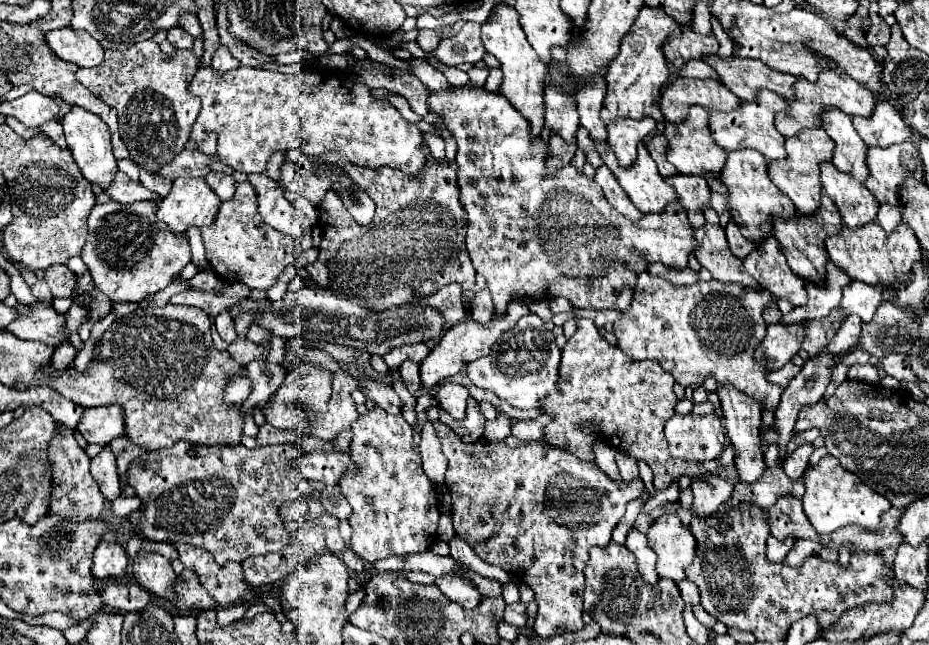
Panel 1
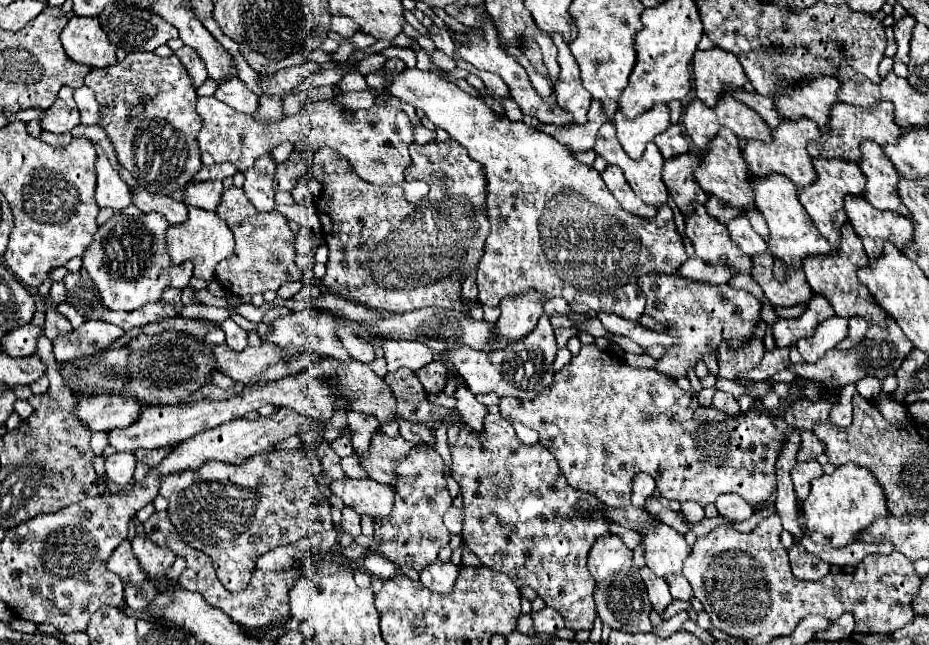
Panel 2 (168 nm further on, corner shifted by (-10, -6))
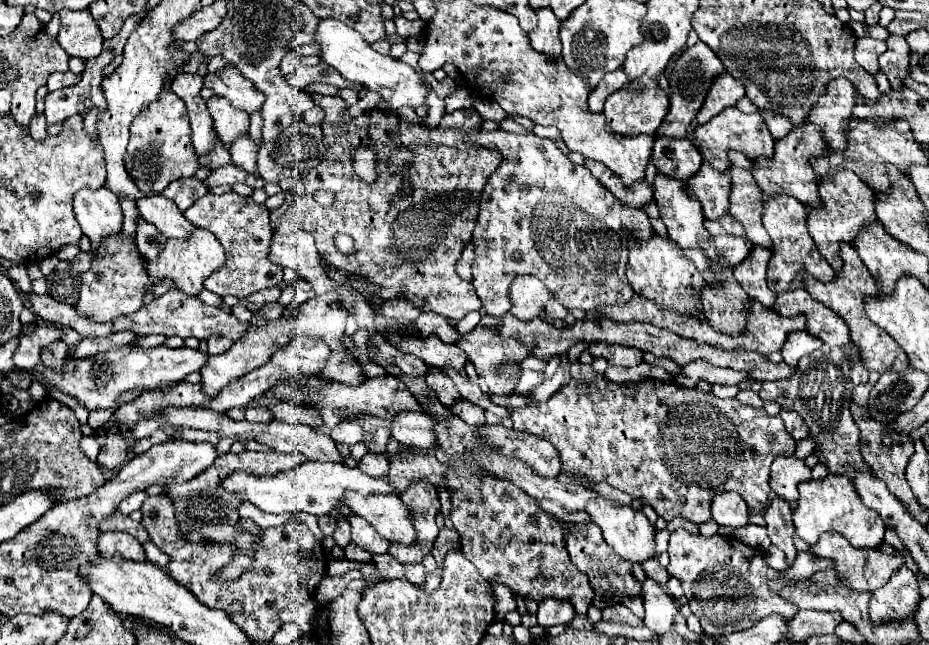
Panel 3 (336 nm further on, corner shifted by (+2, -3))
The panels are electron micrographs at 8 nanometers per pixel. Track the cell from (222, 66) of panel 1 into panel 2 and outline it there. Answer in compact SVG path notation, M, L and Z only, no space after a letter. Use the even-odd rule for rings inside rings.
M240 77L224 79L224 83L218 83L214 97L224 101L226 105L230 105L236 111L242 111L242 113L254 113L258 109L256 93L248 91L246 83Z

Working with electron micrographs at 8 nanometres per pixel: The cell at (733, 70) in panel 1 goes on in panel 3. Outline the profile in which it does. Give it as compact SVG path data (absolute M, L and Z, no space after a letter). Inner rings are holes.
M838 78L828 84L826 94L812 108L808 122L822 128L830 148L844 148L844 120L854 116L852 108L856 102L858 90L852 86L852 82Z

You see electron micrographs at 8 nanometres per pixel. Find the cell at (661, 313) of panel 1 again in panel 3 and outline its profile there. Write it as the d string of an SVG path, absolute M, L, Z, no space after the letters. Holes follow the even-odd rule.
M654 236L648 244L630 244L630 258L626 276L640 296L654 300L664 308L676 308L682 314L700 314L700 292L704 290L704 278L694 268L692 260L682 256L682 250L672 240Z

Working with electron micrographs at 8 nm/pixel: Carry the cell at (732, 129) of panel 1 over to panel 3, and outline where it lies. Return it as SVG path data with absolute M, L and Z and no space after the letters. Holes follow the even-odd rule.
M802 124L802 126L794 128L782 140L776 140L776 150L774 150L772 158L760 158L758 162L754 162L752 176L756 178L758 186L762 188L762 192L768 198L772 198L772 196L792 196L808 208L820 208L818 176L816 176L816 172L812 172L810 158L812 156L822 156L824 152L830 152L830 150L828 150L828 144L826 144L820 128L816 128L816 124Z

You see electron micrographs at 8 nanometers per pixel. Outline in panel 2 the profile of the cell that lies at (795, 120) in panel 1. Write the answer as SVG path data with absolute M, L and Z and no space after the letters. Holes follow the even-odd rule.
M838 101L836 105L830 107L830 123L828 127L822 129L820 139L814 139L808 143L808 153L810 157L840 157L848 161L858 161L860 151L858 145L866 139L876 141L878 145L884 143L896 143L900 135L900 127L894 123L894 107L888 101L876 103L876 107L854 107L850 103Z

